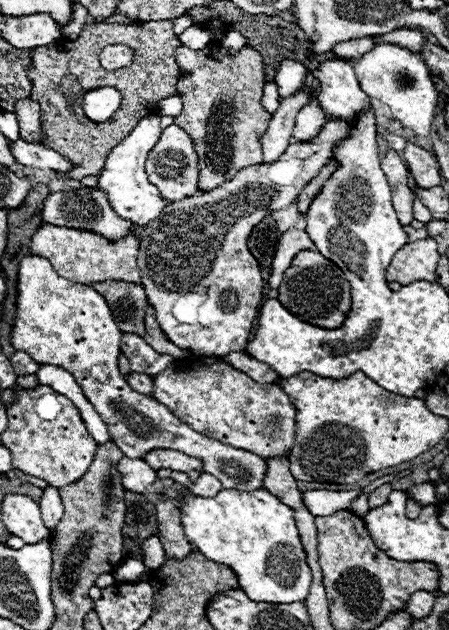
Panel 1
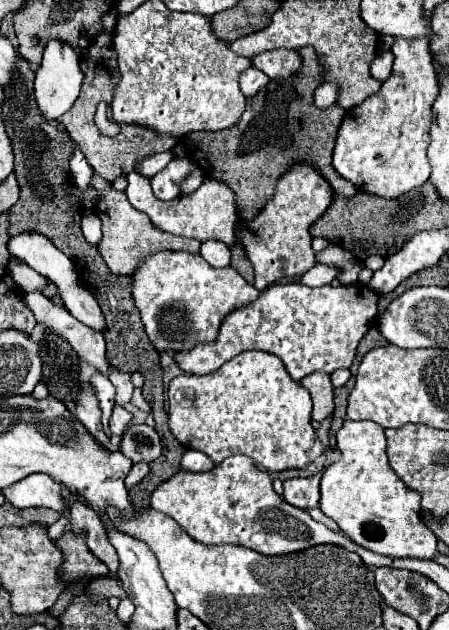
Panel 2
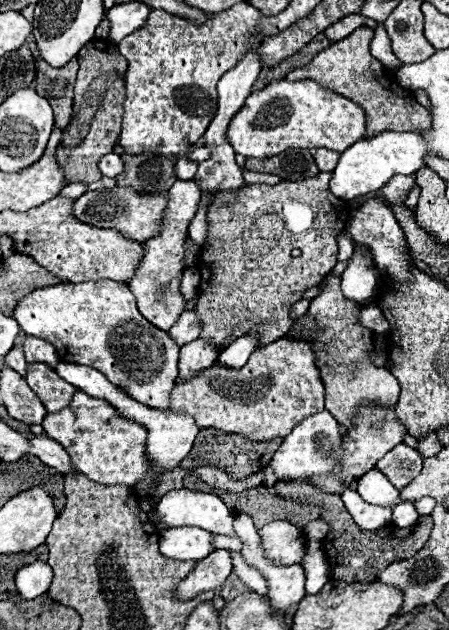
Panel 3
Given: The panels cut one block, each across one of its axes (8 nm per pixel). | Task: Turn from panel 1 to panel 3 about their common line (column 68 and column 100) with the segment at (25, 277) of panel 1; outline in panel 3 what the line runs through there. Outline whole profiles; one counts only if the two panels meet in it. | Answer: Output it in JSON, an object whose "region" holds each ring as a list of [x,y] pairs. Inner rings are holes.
{"region":[[[88,280],[80,284],[58,284],[34,290],[14,310],[14,318],[26,336],[34,336],[50,342],[62,362],[94,366],[100,370],[114,386],[124,388],[124,392],[136,402],[144,402],[156,410],[170,410],[168,394],[172,392],[174,380],[178,376],[178,346],[170,340],[168,332],[152,326],[136,308],[136,298],[128,290],[128,284],[114,280]]]}

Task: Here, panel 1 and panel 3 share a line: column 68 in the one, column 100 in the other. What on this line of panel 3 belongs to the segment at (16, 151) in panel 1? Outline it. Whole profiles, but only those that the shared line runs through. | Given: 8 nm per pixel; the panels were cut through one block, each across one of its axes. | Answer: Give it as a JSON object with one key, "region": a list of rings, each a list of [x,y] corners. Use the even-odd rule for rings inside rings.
{"region":[[[112,152],[112,154],[106,154],[106,156],[100,160],[98,168],[100,168],[100,172],[102,172],[104,176],[116,178],[116,174],[122,174],[122,170],[124,170],[124,162],[122,162],[122,158],[120,158],[118,154]]]}

